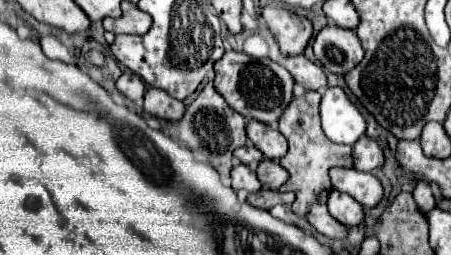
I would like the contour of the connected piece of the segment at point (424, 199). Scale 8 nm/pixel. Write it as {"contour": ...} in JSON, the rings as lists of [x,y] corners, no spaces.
{"contour":[[[419,181],[419,183],[415,185],[413,197],[415,197],[415,201],[419,203],[419,209],[421,209],[421,211],[425,211],[425,213],[429,213],[429,211],[435,207],[433,191],[431,191],[431,187],[429,187],[429,183],[427,183],[427,181]]]}

